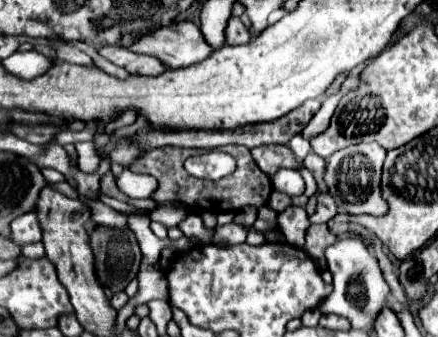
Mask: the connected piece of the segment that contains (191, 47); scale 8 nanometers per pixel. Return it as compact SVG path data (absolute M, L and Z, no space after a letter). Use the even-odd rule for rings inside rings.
M189 21L141 33L127 49L139 55L157 57L171 69L195 65L211 55L211 47L205 43L199 27Z

